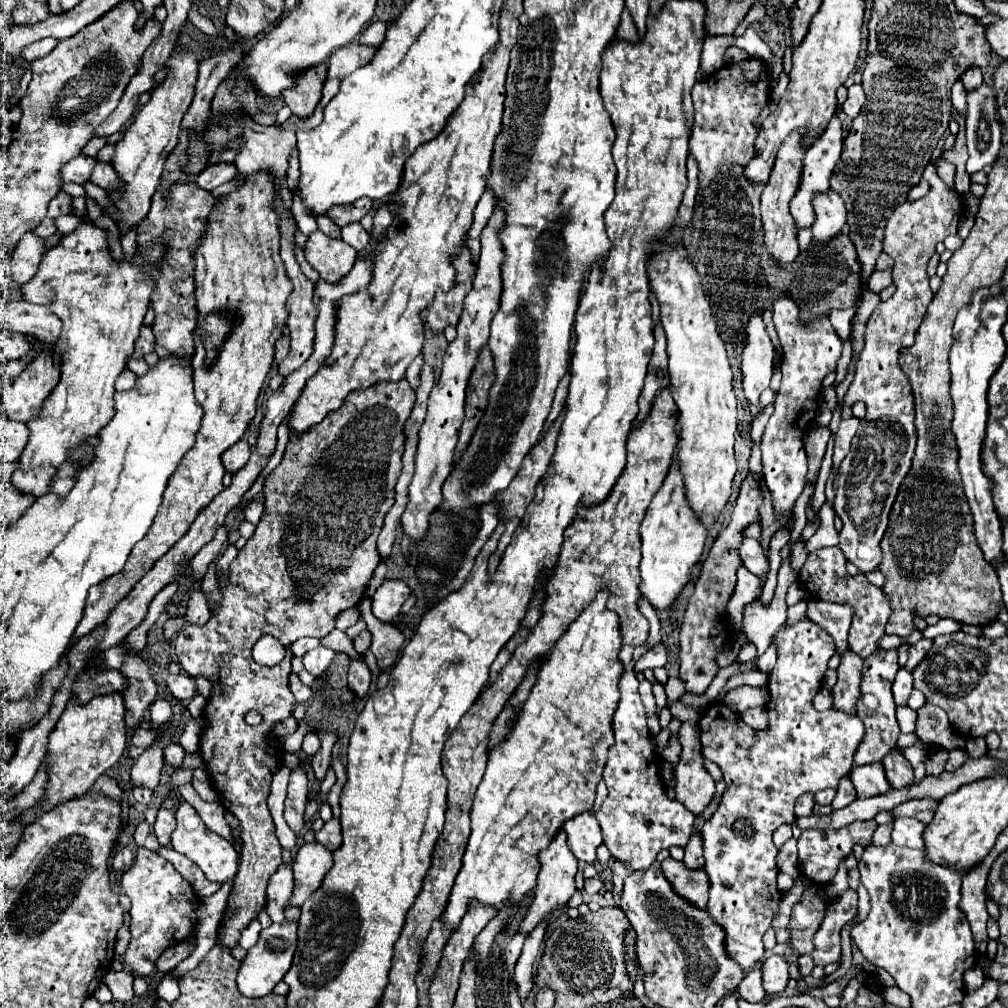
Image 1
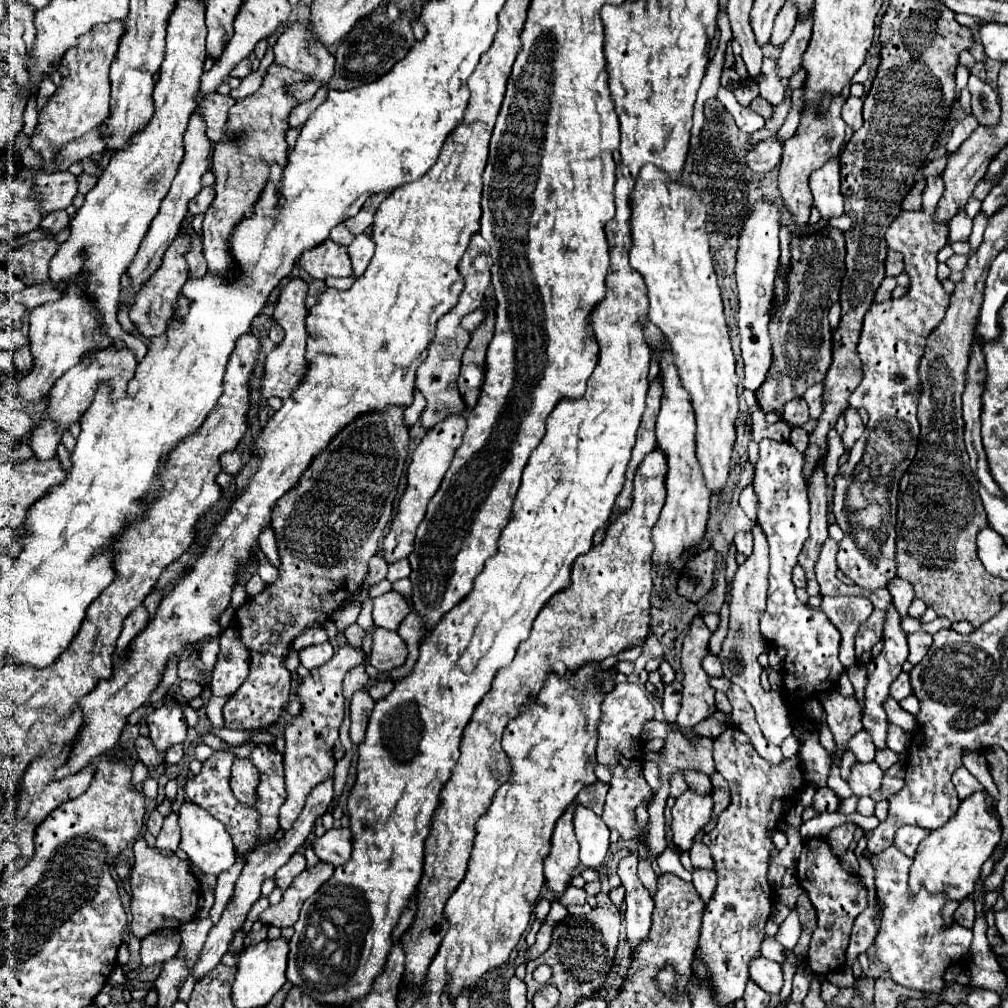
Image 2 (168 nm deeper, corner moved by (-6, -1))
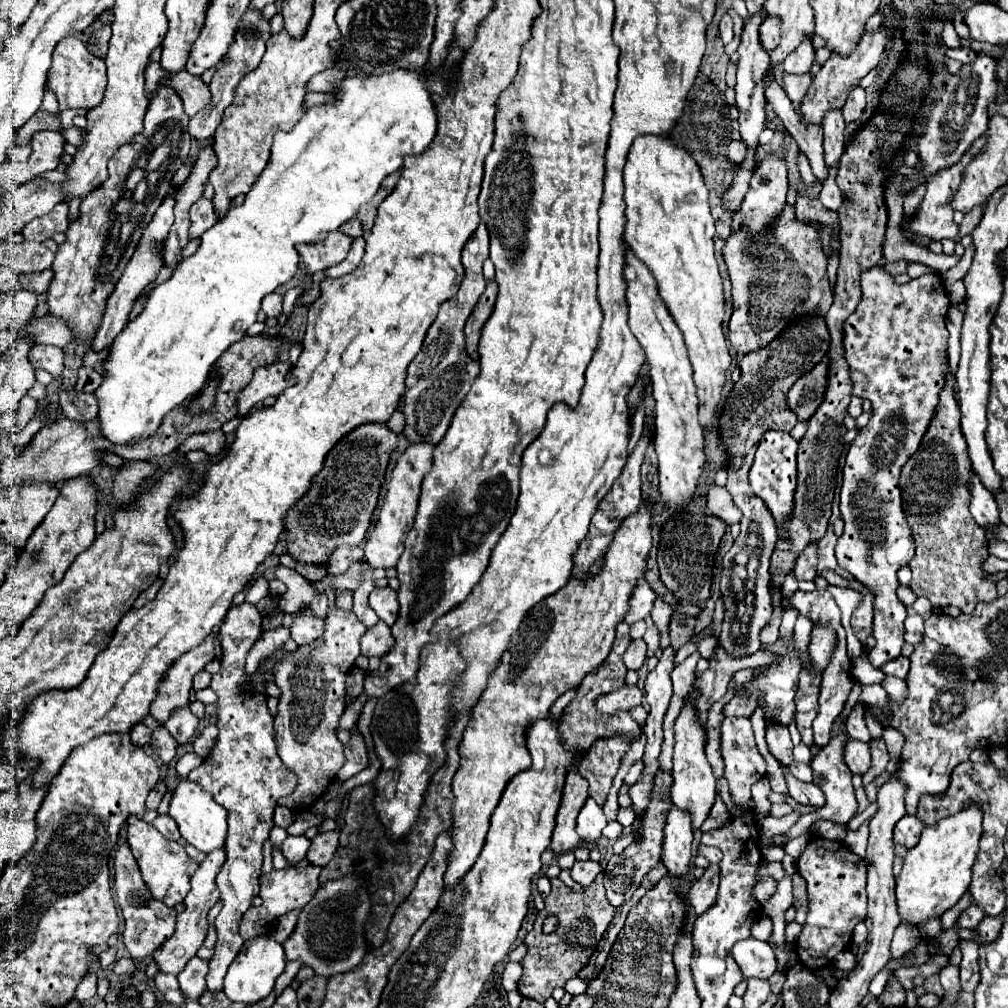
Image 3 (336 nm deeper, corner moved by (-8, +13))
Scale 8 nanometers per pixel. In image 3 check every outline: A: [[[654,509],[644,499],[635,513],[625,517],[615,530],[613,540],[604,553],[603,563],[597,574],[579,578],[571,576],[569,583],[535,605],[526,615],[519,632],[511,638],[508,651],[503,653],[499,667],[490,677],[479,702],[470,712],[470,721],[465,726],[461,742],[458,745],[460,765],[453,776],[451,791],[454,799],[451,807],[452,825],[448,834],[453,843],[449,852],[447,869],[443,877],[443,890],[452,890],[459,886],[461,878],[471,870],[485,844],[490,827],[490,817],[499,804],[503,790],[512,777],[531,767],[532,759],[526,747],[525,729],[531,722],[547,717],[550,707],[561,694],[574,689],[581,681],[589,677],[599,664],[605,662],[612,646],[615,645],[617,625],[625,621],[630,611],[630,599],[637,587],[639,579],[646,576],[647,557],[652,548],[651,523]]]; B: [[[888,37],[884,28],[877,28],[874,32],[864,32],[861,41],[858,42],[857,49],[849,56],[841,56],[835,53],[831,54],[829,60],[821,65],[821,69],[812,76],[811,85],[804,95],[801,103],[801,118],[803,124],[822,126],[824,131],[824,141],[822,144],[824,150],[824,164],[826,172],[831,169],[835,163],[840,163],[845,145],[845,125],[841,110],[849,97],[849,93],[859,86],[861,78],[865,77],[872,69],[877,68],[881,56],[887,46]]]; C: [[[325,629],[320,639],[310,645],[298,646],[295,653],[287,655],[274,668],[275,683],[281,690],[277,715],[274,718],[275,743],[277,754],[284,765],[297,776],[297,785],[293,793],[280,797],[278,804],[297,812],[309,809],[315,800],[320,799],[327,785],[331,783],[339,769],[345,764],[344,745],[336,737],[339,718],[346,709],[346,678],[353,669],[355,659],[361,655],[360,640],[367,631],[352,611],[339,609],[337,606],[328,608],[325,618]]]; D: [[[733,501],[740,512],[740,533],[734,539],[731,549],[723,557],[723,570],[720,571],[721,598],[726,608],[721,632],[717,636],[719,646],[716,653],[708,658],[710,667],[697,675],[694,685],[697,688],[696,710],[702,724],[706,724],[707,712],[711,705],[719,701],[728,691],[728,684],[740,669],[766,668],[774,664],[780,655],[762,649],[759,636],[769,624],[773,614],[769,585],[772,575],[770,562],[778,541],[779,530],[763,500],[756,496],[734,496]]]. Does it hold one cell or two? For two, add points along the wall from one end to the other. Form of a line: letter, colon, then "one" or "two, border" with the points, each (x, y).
A: one
B: two, border (839, 110), (828, 111), (822, 118), (822, 126)
C: one
D: two, border (719, 646), (732, 657), (750, 655), (761, 648)

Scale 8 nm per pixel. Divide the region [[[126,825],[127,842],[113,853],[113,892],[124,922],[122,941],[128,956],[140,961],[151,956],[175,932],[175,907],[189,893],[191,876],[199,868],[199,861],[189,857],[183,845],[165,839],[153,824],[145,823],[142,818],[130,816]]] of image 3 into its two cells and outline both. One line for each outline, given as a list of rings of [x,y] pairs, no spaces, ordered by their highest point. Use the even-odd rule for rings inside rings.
[[[130,816],[127,818],[126,825],[128,825],[126,844],[129,844],[129,848],[135,856],[149,894],[155,900],[175,908],[177,904],[182,903],[189,893],[191,876],[199,868],[199,861],[189,857],[183,845],[177,841],[165,839],[153,824],[145,823],[142,818]]]
[[[129,844],[120,845],[113,854],[115,865],[113,892],[124,922],[121,938],[125,943],[128,956],[140,961],[151,956],[155,949],[159,948],[175,932],[177,914],[175,908],[151,897]]]

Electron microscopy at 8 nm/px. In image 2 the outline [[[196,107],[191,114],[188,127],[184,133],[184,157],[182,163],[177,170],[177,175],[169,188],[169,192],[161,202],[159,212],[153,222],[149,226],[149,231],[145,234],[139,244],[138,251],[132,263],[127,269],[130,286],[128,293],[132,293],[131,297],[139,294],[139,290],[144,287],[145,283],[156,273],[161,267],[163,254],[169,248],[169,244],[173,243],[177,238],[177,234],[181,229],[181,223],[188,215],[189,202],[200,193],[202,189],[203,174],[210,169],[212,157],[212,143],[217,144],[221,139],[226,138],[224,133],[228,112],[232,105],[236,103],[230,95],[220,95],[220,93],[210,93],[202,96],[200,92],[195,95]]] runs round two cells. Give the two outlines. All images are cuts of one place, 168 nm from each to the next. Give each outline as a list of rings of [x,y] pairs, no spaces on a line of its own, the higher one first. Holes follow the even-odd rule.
[[[200,92],[195,95],[196,107],[194,112],[199,114],[205,121],[207,138],[211,143],[217,144],[221,139],[226,138],[224,133],[228,112],[236,103],[230,95],[210,93],[202,96]]]
[[[193,112],[184,133],[184,157],[177,170],[177,175],[175,179],[173,179],[169,192],[163,198],[159,212],[157,212],[157,215],[153,218],[153,222],[151,222],[149,226],[149,231],[147,231],[145,238],[143,238],[141,244],[139,244],[135,258],[127,269],[127,276],[129,276],[130,280],[128,293],[132,293],[131,297],[137,296],[139,290],[144,287],[145,283],[148,283],[148,280],[158,271],[159,267],[161,267],[163,254],[167,251],[167,248],[169,248],[169,244],[173,243],[174,239],[177,238],[177,234],[181,229],[181,223],[188,215],[189,202],[191,202],[202,189],[201,177],[210,169],[212,157],[212,143],[209,141],[209,138],[207,138],[205,130],[205,121],[199,114]]]

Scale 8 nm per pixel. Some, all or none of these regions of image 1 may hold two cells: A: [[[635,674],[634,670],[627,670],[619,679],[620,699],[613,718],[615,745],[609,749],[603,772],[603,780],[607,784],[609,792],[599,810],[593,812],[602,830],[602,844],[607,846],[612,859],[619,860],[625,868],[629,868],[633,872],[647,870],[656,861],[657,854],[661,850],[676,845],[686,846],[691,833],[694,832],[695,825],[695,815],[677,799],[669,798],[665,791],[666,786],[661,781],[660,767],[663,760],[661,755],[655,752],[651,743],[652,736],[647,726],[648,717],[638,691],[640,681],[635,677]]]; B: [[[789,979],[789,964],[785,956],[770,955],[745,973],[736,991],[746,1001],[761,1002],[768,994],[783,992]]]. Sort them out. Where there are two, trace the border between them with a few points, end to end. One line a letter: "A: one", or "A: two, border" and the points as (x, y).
A: one
B: two, border (761, 963), (762, 987), (766, 994)

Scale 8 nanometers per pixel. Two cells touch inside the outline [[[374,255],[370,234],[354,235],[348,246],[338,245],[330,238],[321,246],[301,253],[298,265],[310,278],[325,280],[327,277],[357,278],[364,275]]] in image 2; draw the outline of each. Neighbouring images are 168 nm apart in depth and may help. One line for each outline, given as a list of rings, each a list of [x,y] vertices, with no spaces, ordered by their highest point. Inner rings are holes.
[[[370,234],[354,235],[354,240],[348,245],[348,254],[352,265],[351,276],[357,280],[364,275],[374,255],[374,243]]]
[[[330,238],[321,246],[301,253],[298,259],[301,270],[310,278],[325,280],[327,277],[349,277],[352,273],[348,246],[338,245]]]

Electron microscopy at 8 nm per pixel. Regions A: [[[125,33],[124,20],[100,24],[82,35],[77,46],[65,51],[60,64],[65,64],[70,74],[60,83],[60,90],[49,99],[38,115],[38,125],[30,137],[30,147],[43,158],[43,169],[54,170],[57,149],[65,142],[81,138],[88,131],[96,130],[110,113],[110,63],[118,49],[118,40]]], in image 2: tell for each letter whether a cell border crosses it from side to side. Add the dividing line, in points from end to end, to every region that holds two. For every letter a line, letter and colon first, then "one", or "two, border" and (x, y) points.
A: one

